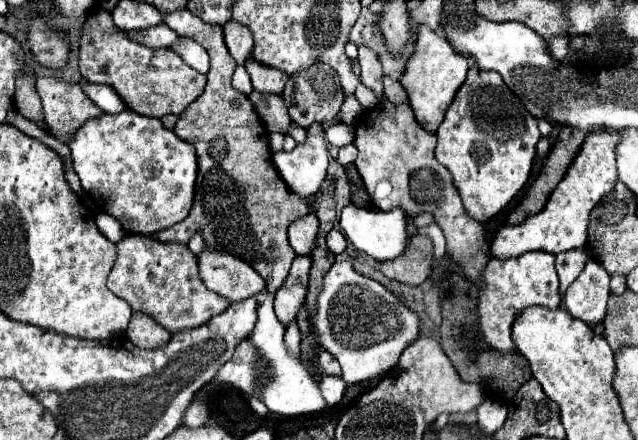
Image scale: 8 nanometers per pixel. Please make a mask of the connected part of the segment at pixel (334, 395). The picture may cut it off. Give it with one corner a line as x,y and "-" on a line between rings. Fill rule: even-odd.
322,376
320,390
322,390
328,406
336,406
344,398
344,394
348,390
348,384
340,376

